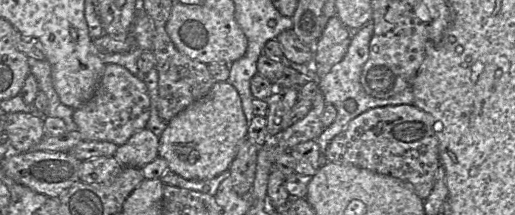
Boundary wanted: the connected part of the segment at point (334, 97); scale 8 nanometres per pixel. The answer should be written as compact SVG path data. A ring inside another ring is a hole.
M371 20L365 23L365 25L362 26L359 30L352 31L350 45L344 58L339 63L334 65L331 68L331 70L324 77L320 79L318 79L316 76L315 67L313 67L313 60L308 64L296 64L287 60L285 57L283 57L281 60L285 64L285 66L294 68L300 74L302 74L304 78L312 79L317 84L319 84L319 89L324 96L325 102L332 104L337 110L337 116L334 122L328 127L326 127L316 140L319 141L318 145L320 147L320 151L322 154L324 154L331 140L335 136L337 136L352 119L356 118L357 116L366 112L367 110L376 107L413 104L414 97L411 88L404 89L398 94L386 99L372 97L364 91L360 82L360 76L363 66L369 57L369 44L372 35L373 35L373 22ZM349 99L355 100L357 105L356 109L352 112L349 112L345 107L345 102Z

